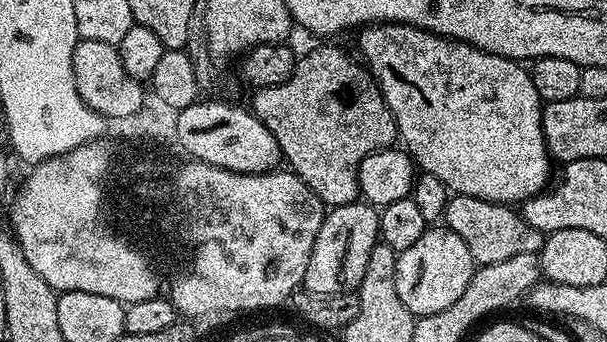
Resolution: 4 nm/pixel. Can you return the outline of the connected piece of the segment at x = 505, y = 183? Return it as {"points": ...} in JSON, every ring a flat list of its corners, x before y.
{"points":[[370,24,362,27,356,36,358,48,356,51,369,73,373,75,374,80,381,85,383,98,397,123,397,135,400,143,407,149,413,158,414,165,421,172,435,174,435,178,439,178,449,187,450,193,471,198,483,198,487,202,495,202,496,204,517,206,535,193,545,191,551,180,551,175,549,176,551,157,541,129,543,102,535,90,535,82,528,67,522,66,518,61,503,58,499,54,479,50,475,46,463,43,462,40,452,40,450,36,436,36,434,32,428,32,410,24]]}

